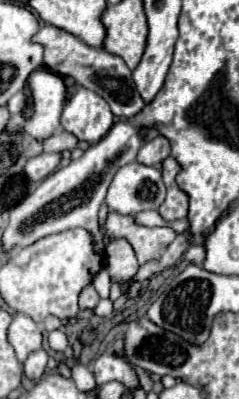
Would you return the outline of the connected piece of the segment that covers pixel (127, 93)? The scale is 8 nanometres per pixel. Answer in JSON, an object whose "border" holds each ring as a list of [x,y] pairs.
{"border":[[[46,25],[40,29],[40,33],[36,35],[36,43],[44,45],[44,65],[50,71],[54,71],[58,75],[70,75],[76,79],[78,85],[100,93],[100,97],[104,97],[108,101],[110,111],[116,117],[128,119],[142,111],[144,99],[136,91],[136,85],[132,81],[132,71],[126,67],[126,63],[120,57],[106,53],[104,49],[92,49],[90,45],[82,43],[78,37],[66,33],[58,27],[52,27],[52,25]]]}

